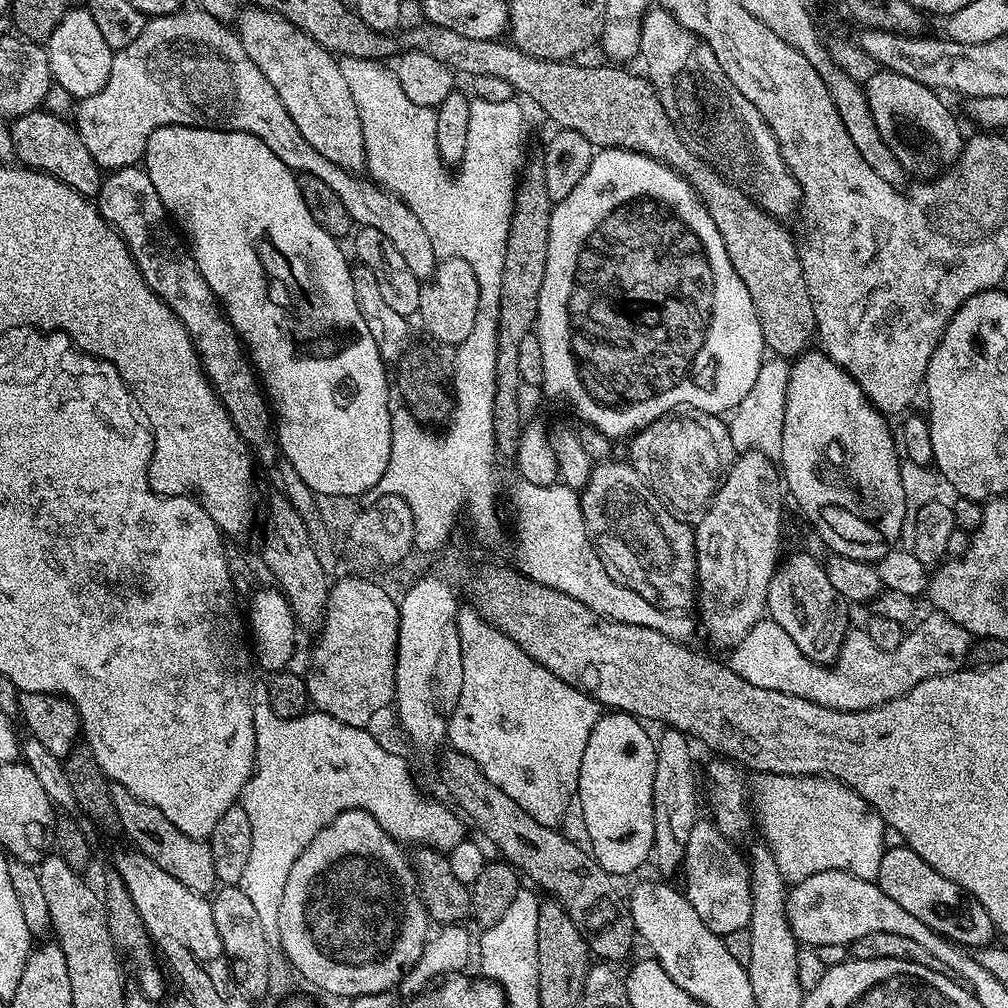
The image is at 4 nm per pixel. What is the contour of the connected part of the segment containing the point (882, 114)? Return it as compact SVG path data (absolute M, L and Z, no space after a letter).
M876 70L863 85L864 93L874 114L878 134L892 148L892 153L900 160L905 173L912 174L916 168L916 156L956 156L962 152L960 124L956 116L943 104L941 93L934 88L914 82L897 72Z

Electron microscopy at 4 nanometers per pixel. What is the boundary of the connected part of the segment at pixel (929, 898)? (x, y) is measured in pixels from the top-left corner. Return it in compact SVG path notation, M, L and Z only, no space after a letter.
M913 848L885 850L879 863L878 876L874 881L898 906L902 906L914 918L926 922L930 930L952 941L957 946L975 950L986 948L997 939L996 923L973 896L959 888L950 878L942 878L930 862L926 862Z

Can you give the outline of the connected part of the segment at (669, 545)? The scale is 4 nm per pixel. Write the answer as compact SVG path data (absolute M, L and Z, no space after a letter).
M610 459L593 467L588 485L580 492L580 509L586 522L586 534L592 549L598 554L606 574L625 584L634 594L642 594L646 602L656 604L665 612L688 610L698 600L696 583L696 534L693 525L671 511L645 484L631 463Z

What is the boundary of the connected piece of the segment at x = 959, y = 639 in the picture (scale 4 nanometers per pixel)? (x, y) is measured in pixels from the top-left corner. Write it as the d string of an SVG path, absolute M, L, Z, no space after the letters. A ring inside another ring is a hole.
M770 618L759 620L758 623L742 638L742 642L731 649L730 666L750 686L762 686L762 690L778 690L782 694L790 694L798 698L806 698L818 706L826 706L843 712L864 712L875 708L877 704L885 704L888 700L906 694L924 676L924 668L932 668L936 660L928 660L928 648L932 652L944 652L944 656L960 656L960 648L970 647L970 637L962 626L956 627L956 632L944 624L940 632L948 632L952 636L952 644L928 644L928 628L924 628L924 636L916 636L916 644L912 644L912 652L908 652L908 644L898 646L898 650L887 652L880 650L874 642L868 644L864 640L864 630L849 631L848 637L840 648L840 656L835 664L825 666L816 664L806 654L794 646L790 634L782 630ZM952 648L952 652L948 652Z

